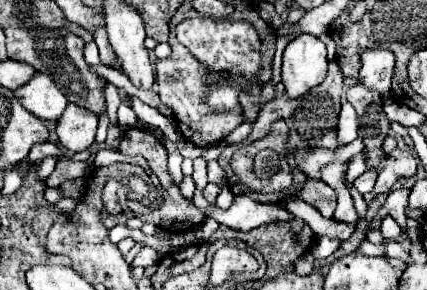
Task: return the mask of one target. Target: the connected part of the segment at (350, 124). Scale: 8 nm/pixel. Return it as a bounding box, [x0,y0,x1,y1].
[338,102,358,144]

